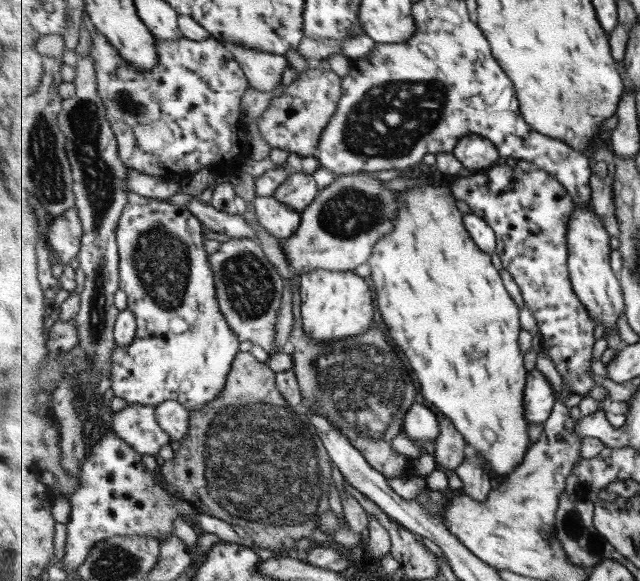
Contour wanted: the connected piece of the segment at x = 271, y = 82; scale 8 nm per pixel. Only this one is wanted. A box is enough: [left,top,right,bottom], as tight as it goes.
[223,40,289,92]

